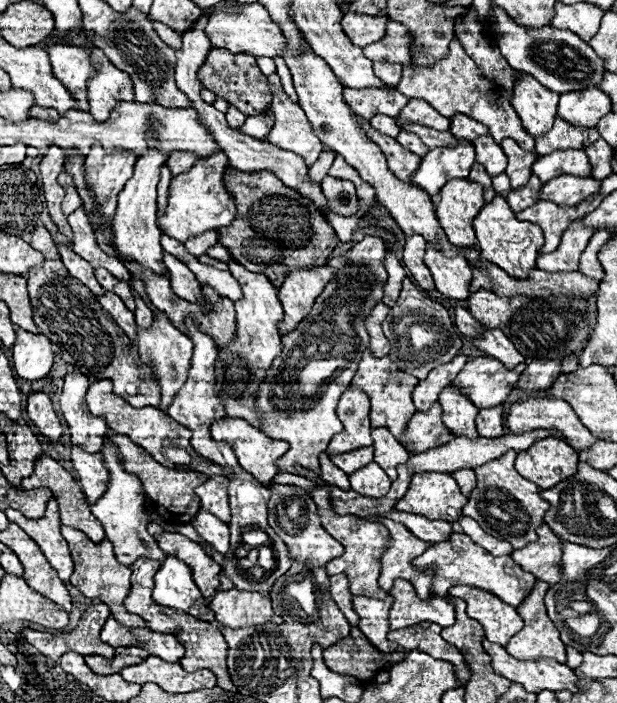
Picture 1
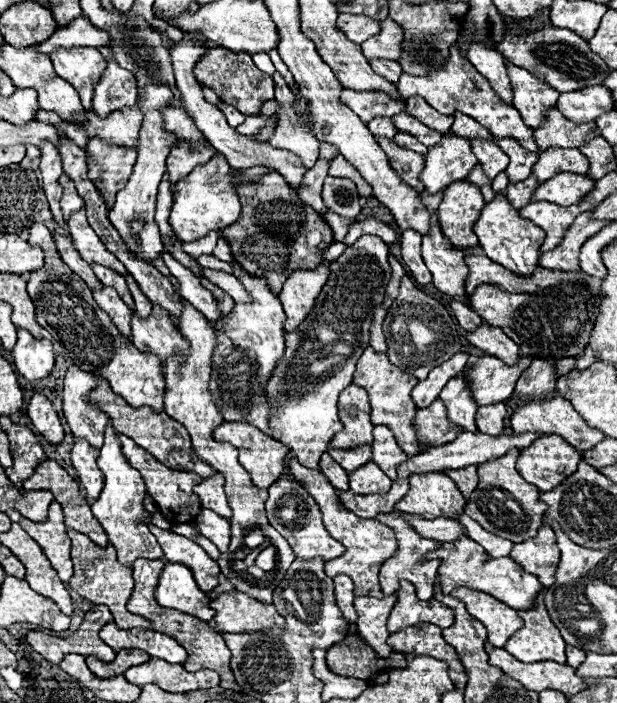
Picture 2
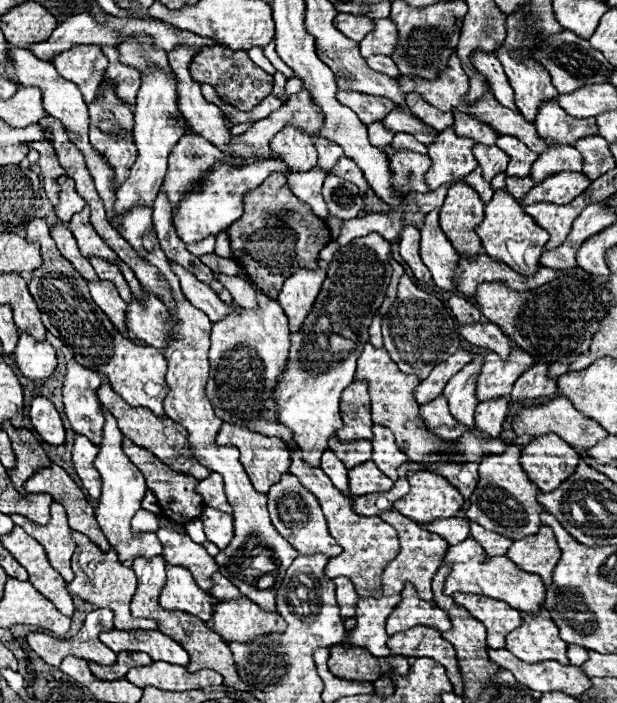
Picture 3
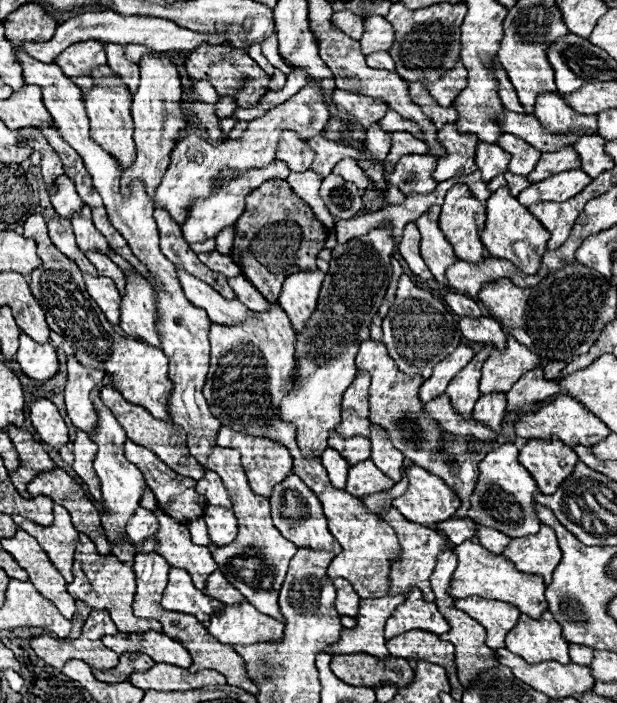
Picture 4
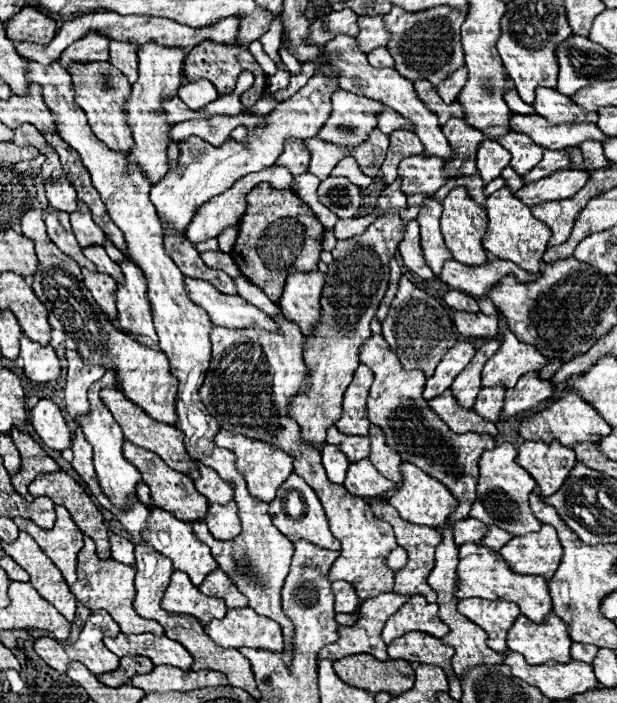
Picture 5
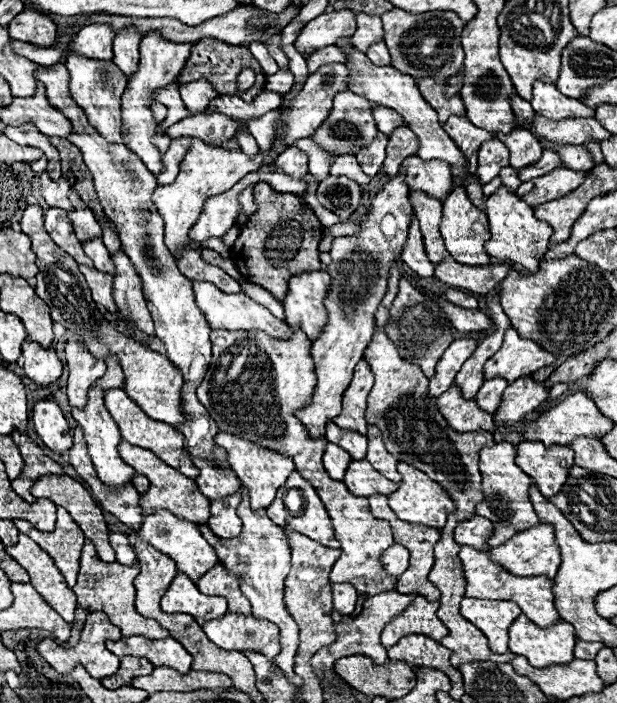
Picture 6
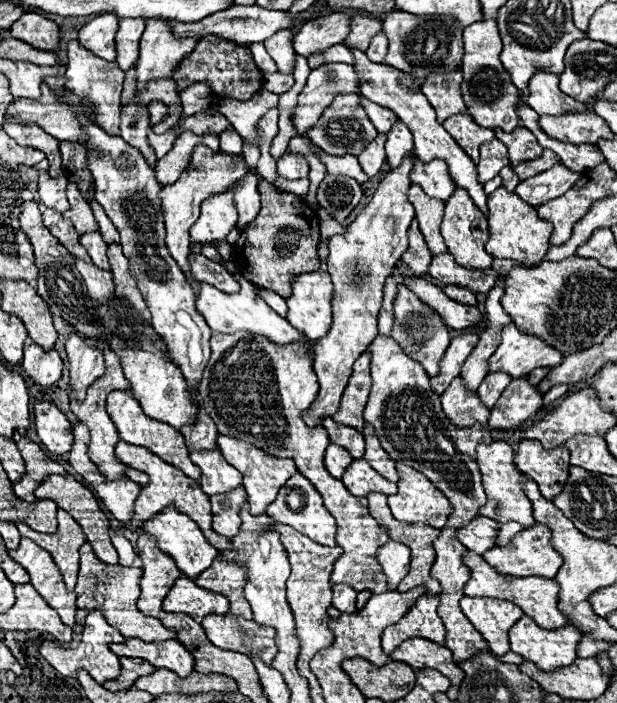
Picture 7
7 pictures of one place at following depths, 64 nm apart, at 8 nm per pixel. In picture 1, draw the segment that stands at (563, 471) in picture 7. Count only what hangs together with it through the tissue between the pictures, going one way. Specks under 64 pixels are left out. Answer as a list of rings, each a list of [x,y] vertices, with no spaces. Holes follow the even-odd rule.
[[[542,438],[530,450],[518,452],[516,470],[540,490],[548,490],[576,474],[578,452],[560,438]]]

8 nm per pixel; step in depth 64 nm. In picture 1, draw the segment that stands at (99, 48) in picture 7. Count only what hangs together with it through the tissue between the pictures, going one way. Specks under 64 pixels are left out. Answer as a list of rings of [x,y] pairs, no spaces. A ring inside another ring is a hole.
[[[56,44],[48,48],[52,72],[58,80],[68,86],[72,96],[76,98],[78,110],[90,110],[88,106],[88,80],[94,74],[92,66],[92,52],[90,48],[80,46],[64,46]]]

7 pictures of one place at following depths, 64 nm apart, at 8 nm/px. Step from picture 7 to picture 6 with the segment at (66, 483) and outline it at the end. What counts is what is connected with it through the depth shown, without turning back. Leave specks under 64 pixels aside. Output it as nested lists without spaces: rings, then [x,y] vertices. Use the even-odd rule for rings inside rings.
[[[46,474],[44,478],[38,478],[36,484],[32,486],[32,496],[36,496],[36,498],[48,498],[48,500],[56,502],[58,506],[64,506],[70,512],[70,516],[74,518],[74,522],[84,530],[86,538],[94,542],[100,560],[104,560],[104,562],[116,562],[116,554],[114,554],[114,550],[112,550],[112,546],[108,542],[108,524],[104,520],[104,514],[102,514],[100,506],[92,500],[90,492],[82,484],[78,484],[76,480],[72,480],[66,474]]]

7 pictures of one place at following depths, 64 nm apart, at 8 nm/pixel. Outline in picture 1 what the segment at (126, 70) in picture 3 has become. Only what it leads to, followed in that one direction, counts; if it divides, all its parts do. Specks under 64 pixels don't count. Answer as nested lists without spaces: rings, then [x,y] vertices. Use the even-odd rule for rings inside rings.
[[[92,48],[92,52],[92,64],[96,72],[88,82],[88,102],[92,116],[98,122],[104,122],[118,102],[134,100],[134,86],[130,76],[118,70],[114,64],[110,64],[102,50]]]

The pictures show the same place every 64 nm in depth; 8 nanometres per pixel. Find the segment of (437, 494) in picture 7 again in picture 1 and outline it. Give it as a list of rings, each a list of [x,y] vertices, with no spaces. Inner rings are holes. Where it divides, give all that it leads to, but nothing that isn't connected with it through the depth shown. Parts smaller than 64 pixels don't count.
[[[422,472],[414,474],[406,496],[394,506],[400,512],[422,514],[428,520],[458,522],[468,498],[460,492],[450,474]]]

